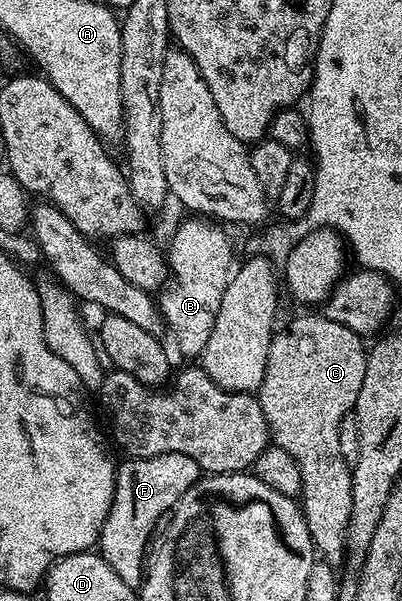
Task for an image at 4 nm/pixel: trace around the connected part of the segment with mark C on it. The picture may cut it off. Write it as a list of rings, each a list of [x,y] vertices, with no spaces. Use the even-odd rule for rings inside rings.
[[[323,313],[301,315],[274,334],[267,353],[267,369],[255,392],[272,442],[295,457],[295,465],[299,465],[299,506],[305,515],[305,524],[313,538],[314,548],[320,558],[330,565],[337,565],[340,559],[342,562],[346,554],[345,530],[351,517],[353,473],[341,452],[339,425],[356,408],[359,388],[363,385],[363,373],[367,369],[366,354],[366,340],[347,329],[347,325],[339,325],[339,321],[331,321]]]

